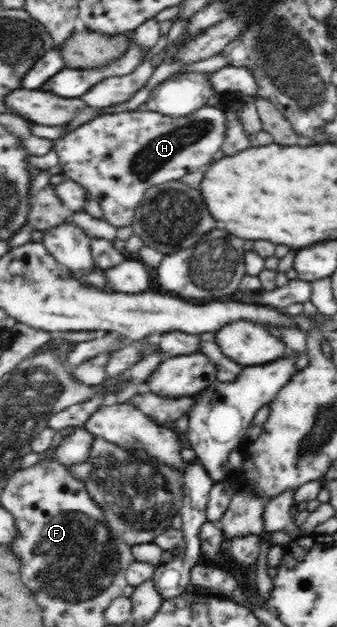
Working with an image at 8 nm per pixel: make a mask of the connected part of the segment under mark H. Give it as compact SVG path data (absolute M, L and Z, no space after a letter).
M204 105L188 116L164 116L159 112L124 111L120 114L98 115L92 122L70 131L66 138L55 139L53 148L57 152L59 166L62 166L66 178L84 187L98 201L103 218L112 226L130 226L135 208L144 198L148 188L157 184L178 181L182 176L210 164L214 154L222 148L226 138L226 115L220 107Z

